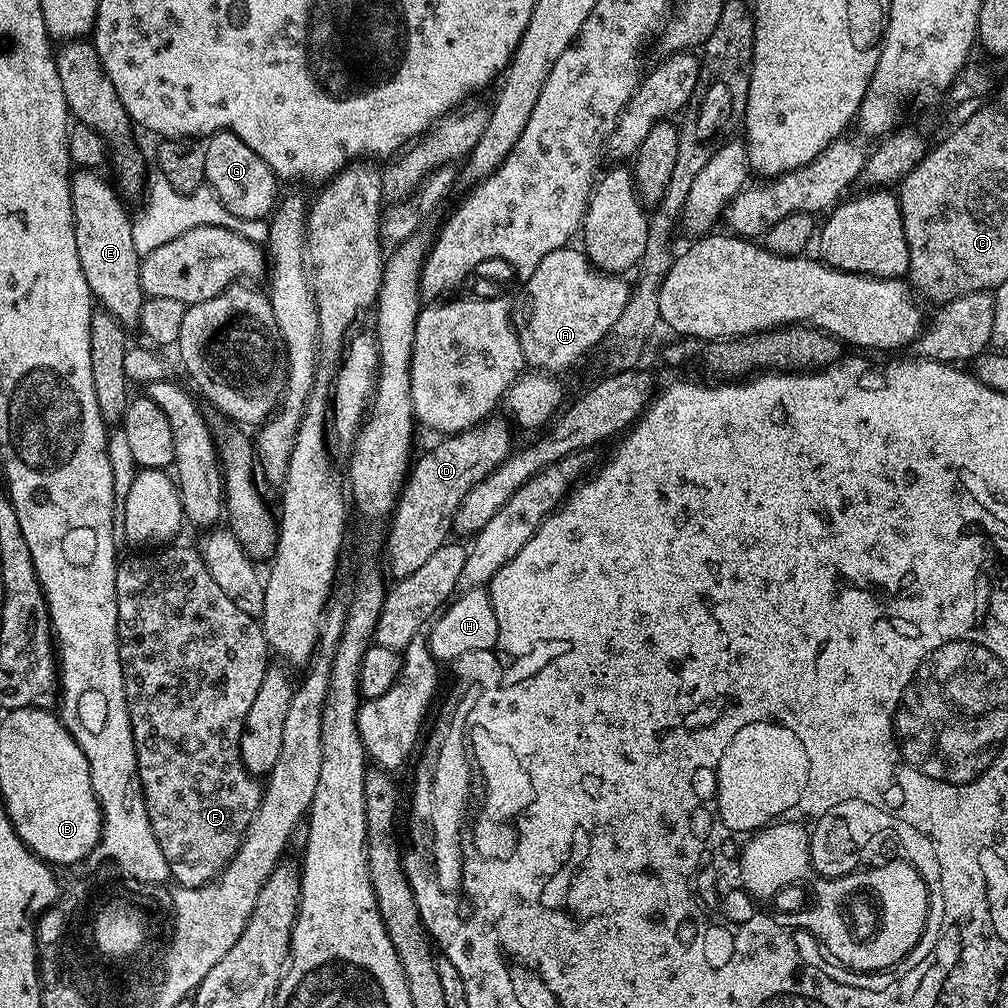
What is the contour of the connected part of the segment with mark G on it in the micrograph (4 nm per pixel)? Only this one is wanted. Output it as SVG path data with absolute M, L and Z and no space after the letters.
M215 132L207 137L204 144L206 150L206 184L214 194L240 220L263 220L271 217L277 203L276 184L278 177L272 173L270 166L238 138L233 132Z

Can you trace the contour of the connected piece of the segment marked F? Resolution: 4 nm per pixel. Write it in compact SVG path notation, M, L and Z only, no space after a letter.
M164 546L153 556L132 556L129 560L121 559L116 565L116 601L118 602L118 646L120 659L124 662L124 685L126 686L126 702L130 714L130 726L134 734L136 761L140 771L140 785L144 788L144 801L150 818L150 826L154 830L154 838L158 838L158 846L162 846L162 854L168 863L169 877L181 888L200 888L204 884L215 881L224 871L224 867L234 858L240 848L245 827L250 817L260 805L262 784L255 776L251 776L242 762L240 739L246 722L246 714L250 714L250 706L258 694L258 686L262 686L262 674L270 666L270 649L260 621L250 614L244 614L230 602L226 594L204 565L203 558L195 547L176 548Z

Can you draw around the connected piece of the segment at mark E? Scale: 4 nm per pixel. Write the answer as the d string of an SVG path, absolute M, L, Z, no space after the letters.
M76 170L71 173L72 217L74 218L74 242L78 246L78 266L86 274L86 286L90 286L93 301L98 302L103 311L114 314L121 324L136 326L140 322L140 308L146 299L140 285L141 256L134 250L134 234L130 212L124 209L121 193L100 177L96 170Z

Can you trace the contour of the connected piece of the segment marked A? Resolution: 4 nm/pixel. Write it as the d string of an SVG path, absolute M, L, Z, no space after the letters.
M569 246L554 250L554 254L546 254L542 262L534 270L534 274L526 277L528 289L524 292L524 313L518 320L520 345L524 355L524 363L529 369L539 370L547 374L564 372L571 364L576 364L595 344L601 345L614 322L622 318L622 312L629 300L630 284L620 274L609 274L600 271L596 265L588 261L588 255L579 247Z

